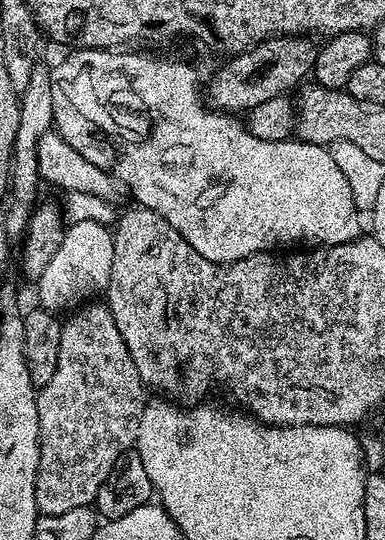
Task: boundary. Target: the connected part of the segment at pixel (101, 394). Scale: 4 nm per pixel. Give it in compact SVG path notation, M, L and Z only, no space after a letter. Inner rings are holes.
M90 301L66 317L66 324L60 327L56 369L36 391L40 421L36 505L44 515L93 504L104 477L116 465L116 457L137 444L144 406L142 378L136 373L132 353L128 353L109 307Z

